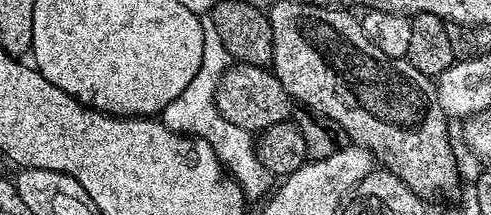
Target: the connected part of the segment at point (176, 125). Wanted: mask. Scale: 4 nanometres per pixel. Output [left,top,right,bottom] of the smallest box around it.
[159,18,271,197]

